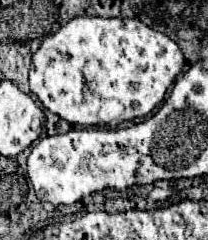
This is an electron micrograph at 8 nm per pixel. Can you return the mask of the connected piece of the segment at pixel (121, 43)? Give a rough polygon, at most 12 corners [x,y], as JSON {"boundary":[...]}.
{"boundary":[[73,18],[29,88],[69,124],[147,116],[183,64],[139,20]]}

